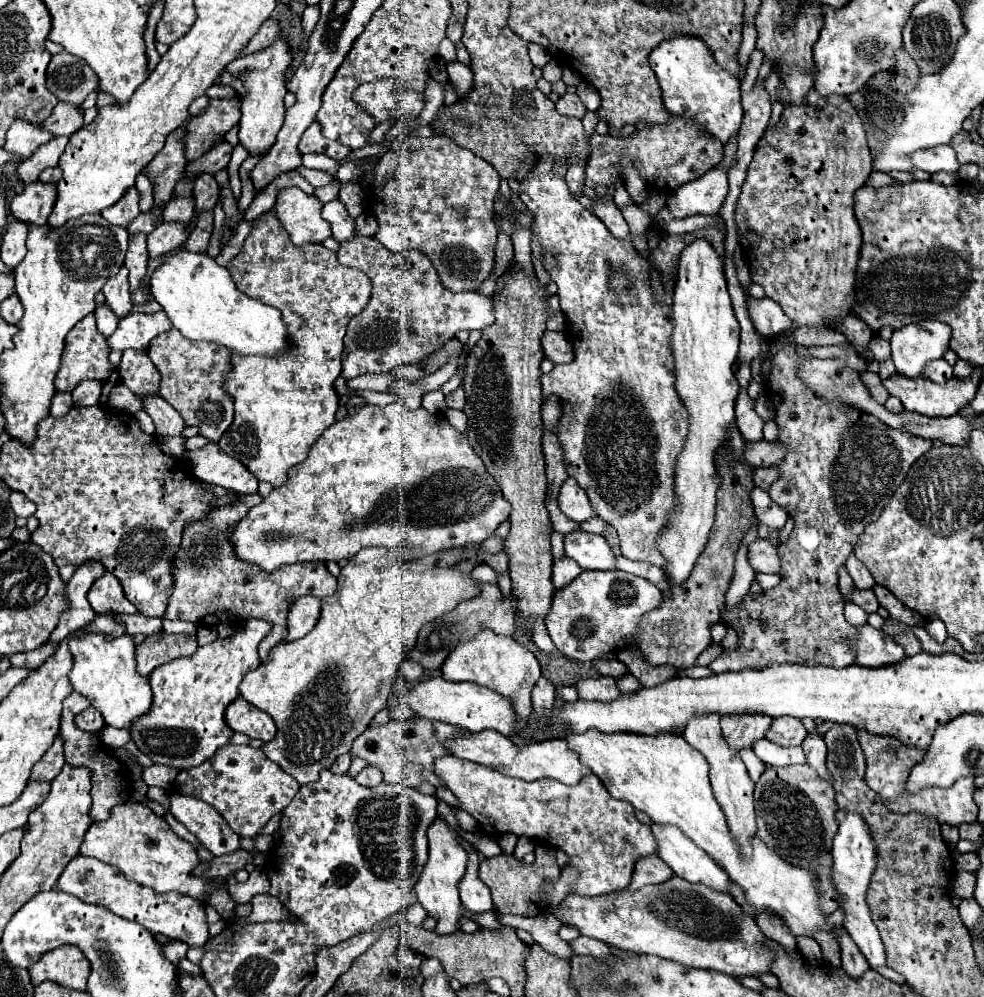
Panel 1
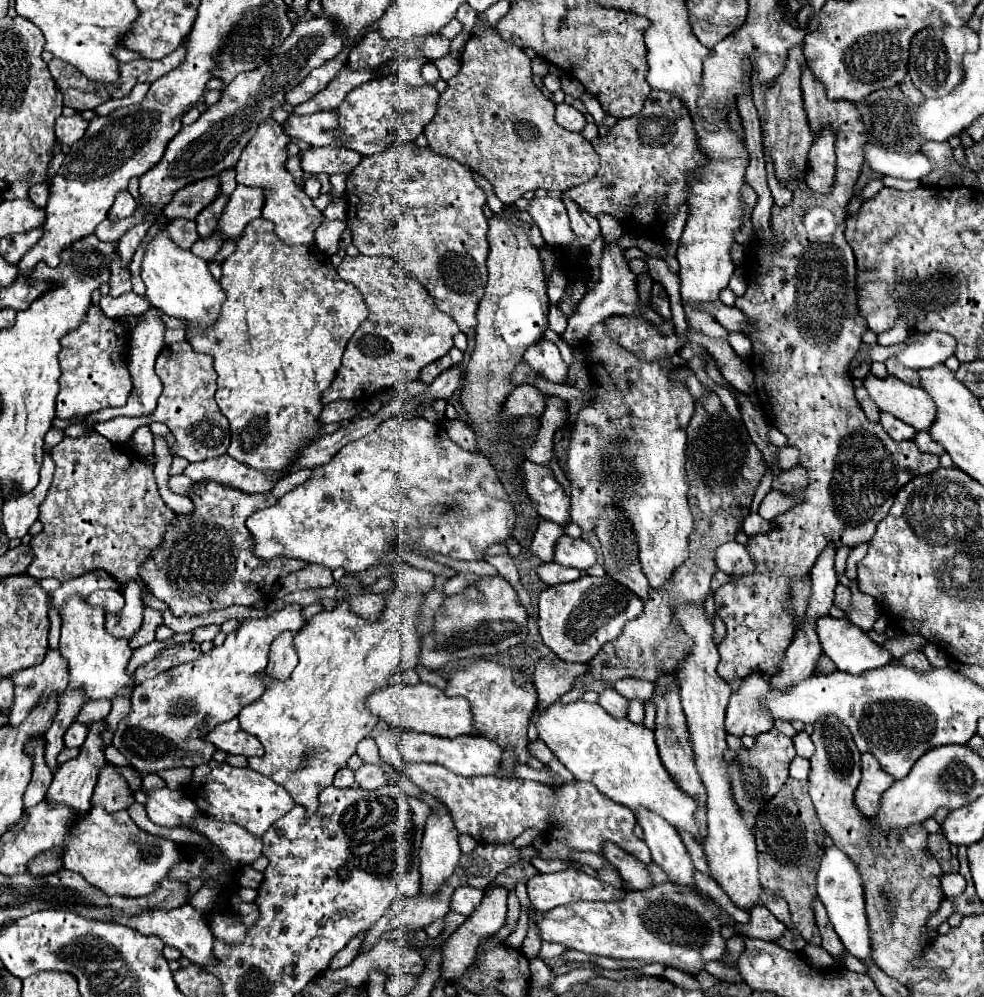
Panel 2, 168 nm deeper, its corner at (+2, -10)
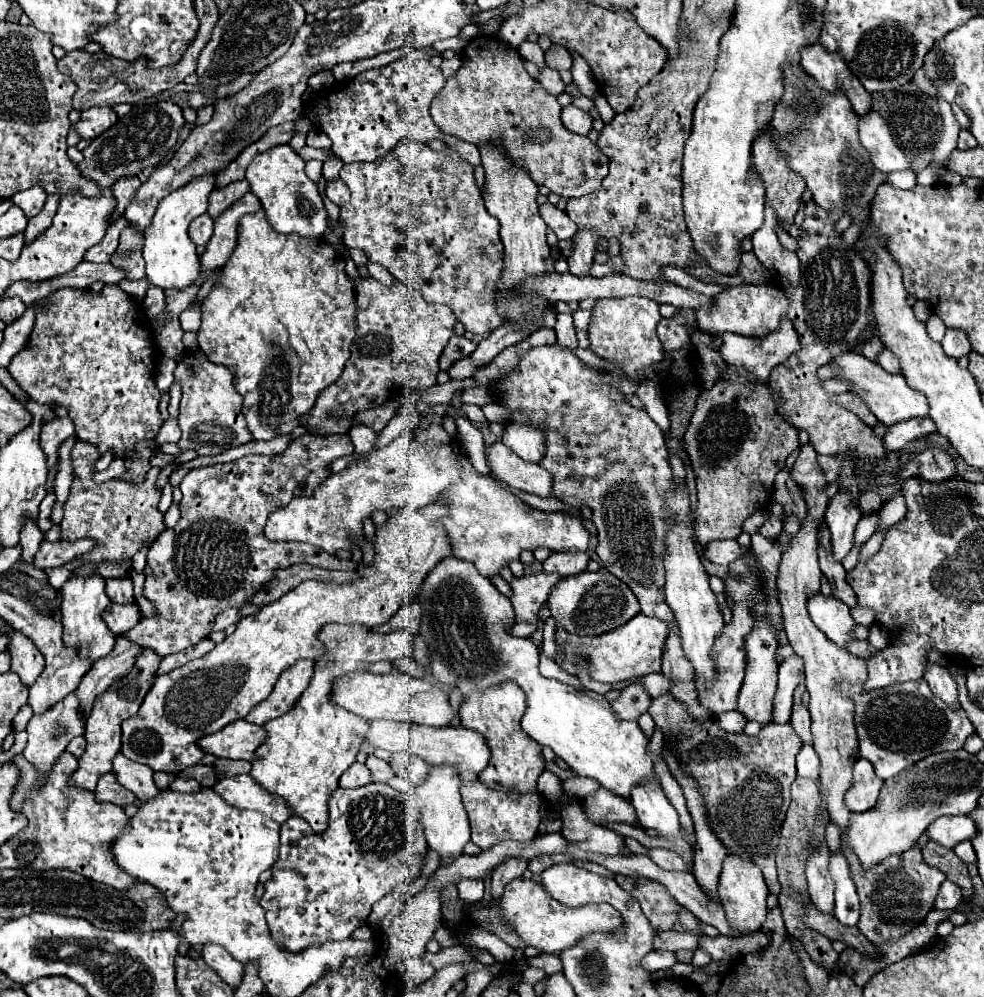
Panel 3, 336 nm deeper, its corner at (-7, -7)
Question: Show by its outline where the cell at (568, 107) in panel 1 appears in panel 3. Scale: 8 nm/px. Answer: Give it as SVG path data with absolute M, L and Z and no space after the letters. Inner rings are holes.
M568 105L562 109L562 123L566 129L570 129L572 133L578 133L578 135L588 135L588 131L592 129L590 113L578 109L576 105Z

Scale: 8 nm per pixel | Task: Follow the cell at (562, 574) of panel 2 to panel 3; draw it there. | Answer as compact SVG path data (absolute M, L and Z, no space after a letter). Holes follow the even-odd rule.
M566 551L566 553L552 553L542 565L546 573L558 573L560 577L570 577L586 571L588 561L590 561L588 553Z

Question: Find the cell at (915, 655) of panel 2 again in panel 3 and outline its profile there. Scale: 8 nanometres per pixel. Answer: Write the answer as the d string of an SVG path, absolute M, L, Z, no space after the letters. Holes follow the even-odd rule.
M936 663L928 665L926 671L924 671L924 679L928 681L934 695L944 699L946 703L956 703L958 701L958 691L956 691L954 677L948 673L948 669L944 665L936 665Z

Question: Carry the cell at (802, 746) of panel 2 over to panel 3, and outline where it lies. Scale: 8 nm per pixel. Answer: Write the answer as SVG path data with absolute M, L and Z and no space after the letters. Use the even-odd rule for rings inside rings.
M794 705L790 725L794 727L796 735L800 737L802 743L812 743L812 733L810 733L810 713L804 705Z

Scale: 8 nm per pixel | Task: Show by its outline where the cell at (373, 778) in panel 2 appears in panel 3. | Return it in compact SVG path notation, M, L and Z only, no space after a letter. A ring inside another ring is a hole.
M368 755L366 767L372 771L372 781L376 781L376 783L388 783L394 777L392 767L374 755Z

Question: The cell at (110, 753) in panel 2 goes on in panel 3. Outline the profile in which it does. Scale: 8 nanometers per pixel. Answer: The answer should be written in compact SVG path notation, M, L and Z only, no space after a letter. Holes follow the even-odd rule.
M118 753L114 757L114 773L118 777L118 781L128 787L132 793L136 793L136 797L140 801L150 801L154 799L160 789L156 787L154 779L152 779L152 769L142 765L142 763L136 763L136 761L130 761L128 757L124 757L122 753Z

